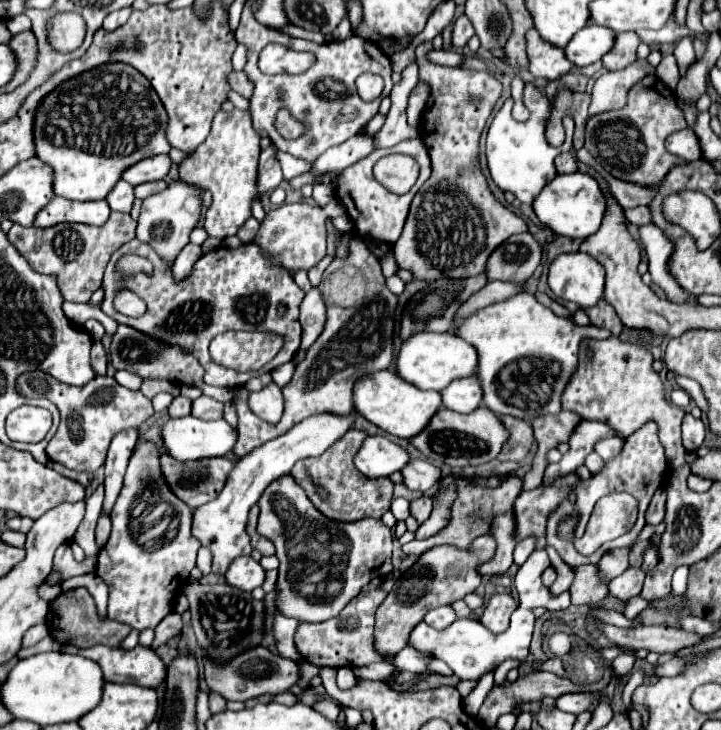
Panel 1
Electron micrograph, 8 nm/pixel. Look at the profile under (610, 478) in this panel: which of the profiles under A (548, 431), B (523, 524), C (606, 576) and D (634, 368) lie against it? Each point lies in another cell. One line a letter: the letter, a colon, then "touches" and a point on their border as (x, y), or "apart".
A: apart
B: touches (557, 505)
C: touches (612, 549)
D: touches (658, 437)

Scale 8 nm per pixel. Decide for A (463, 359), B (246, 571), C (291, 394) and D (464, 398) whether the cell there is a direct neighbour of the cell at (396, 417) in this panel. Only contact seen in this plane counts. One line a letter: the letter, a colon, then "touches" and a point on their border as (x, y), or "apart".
A: touches (412, 384)
B: apart
C: touches (361, 377)
D: touches (440, 399)

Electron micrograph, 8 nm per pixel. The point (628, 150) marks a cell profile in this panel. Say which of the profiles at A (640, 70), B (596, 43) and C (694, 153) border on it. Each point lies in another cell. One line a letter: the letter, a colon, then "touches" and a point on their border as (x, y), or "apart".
A: touches (627, 97)
B: apart
C: touches (669, 151)

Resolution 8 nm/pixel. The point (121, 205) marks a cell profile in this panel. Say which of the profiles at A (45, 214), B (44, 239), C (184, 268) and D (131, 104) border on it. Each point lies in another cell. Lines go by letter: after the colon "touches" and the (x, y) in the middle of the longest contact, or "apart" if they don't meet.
A: touches (108, 204)
B: touches (120, 211)
C: apart
D: touches (111, 188)

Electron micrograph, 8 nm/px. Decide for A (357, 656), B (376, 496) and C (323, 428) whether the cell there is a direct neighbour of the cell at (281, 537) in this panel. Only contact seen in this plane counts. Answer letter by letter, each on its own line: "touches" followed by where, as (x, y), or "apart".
A: touches (335, 615)
B: touches (322, 512)
C: touches (270, 484)

